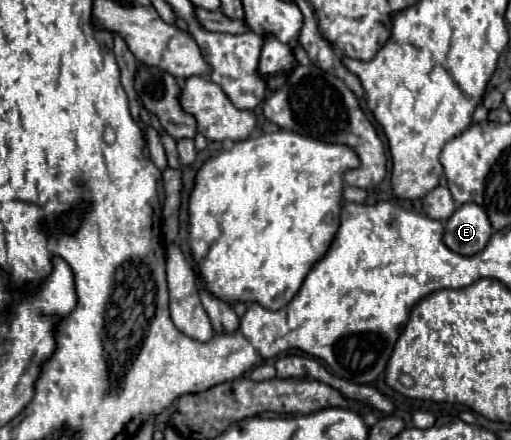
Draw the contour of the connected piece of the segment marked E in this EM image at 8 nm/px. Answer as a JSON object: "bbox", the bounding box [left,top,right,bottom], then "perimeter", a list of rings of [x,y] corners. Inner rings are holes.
{"bbox":[444,203,490,257],"perimeter":[[[476,203],[460,205],[444,225],[444,243],[458,255],[470,257],[480,253],[490,237],[490,221]]]}

